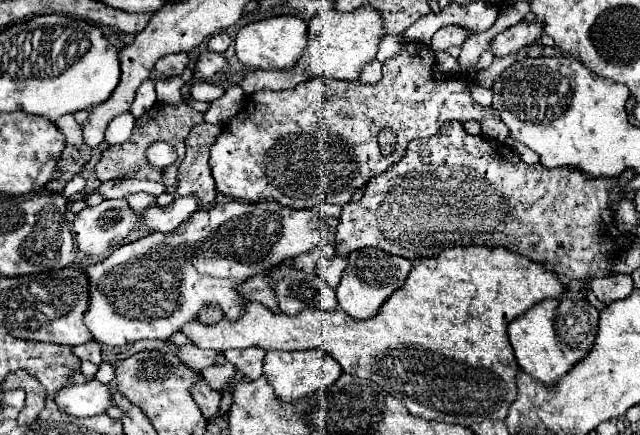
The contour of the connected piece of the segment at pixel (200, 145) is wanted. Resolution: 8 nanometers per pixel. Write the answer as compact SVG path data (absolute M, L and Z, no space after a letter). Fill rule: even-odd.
M199 124L187 136L187 154L179 164L179 184L175 198L195 196L199 206L215 200L215 180L209 168L209 148L219 138L221 126Z

